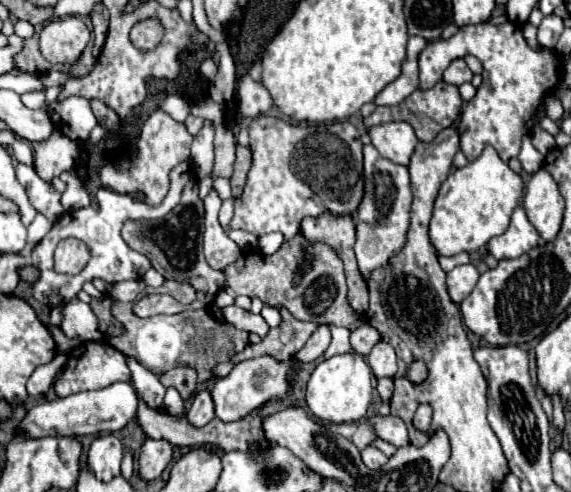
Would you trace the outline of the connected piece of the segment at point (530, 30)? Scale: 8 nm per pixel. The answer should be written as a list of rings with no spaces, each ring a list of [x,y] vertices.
[[[525,24],[523,26],[523,36],[525,36],[525,40],[527,40],[527,44],[529,44],[529,48],[531,50],[535,50],[535,52],[539,52],[541,48],[539,48],[539,42],[537,42],[537,28],[533,26],[533,24]]]

